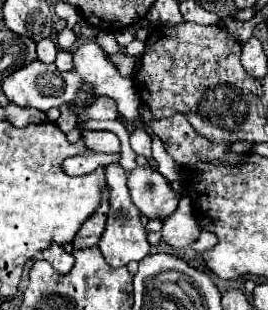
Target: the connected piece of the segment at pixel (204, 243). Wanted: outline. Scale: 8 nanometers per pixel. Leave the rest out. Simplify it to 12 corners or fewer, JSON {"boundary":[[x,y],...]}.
{"boundary":[[201,230],[201,236],[191,246],[197,252],[215,248],[219,240],[213,232]]}

